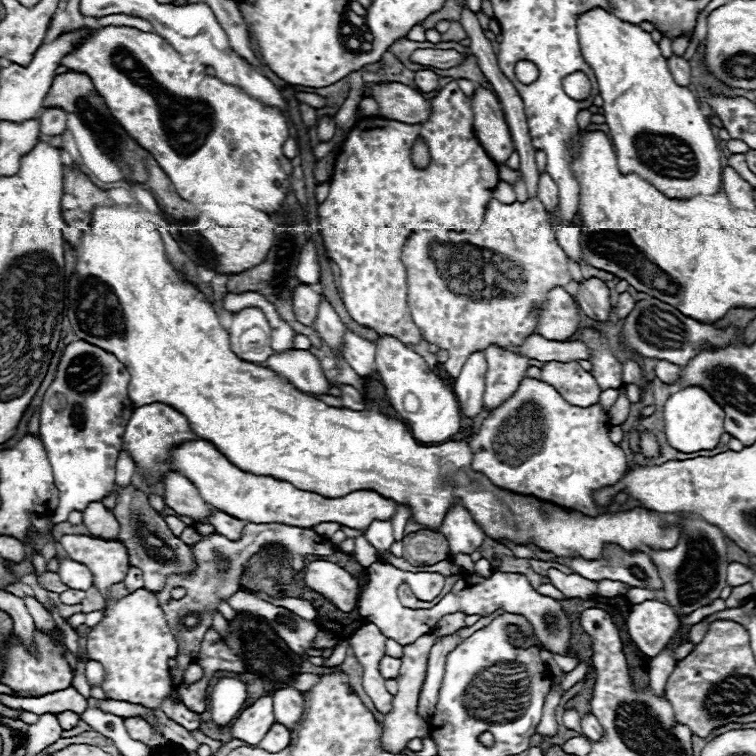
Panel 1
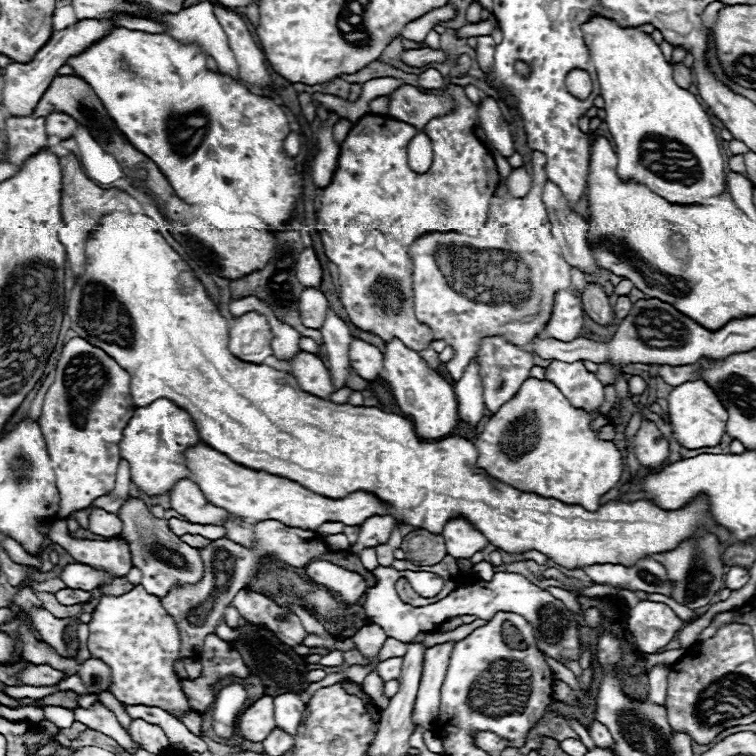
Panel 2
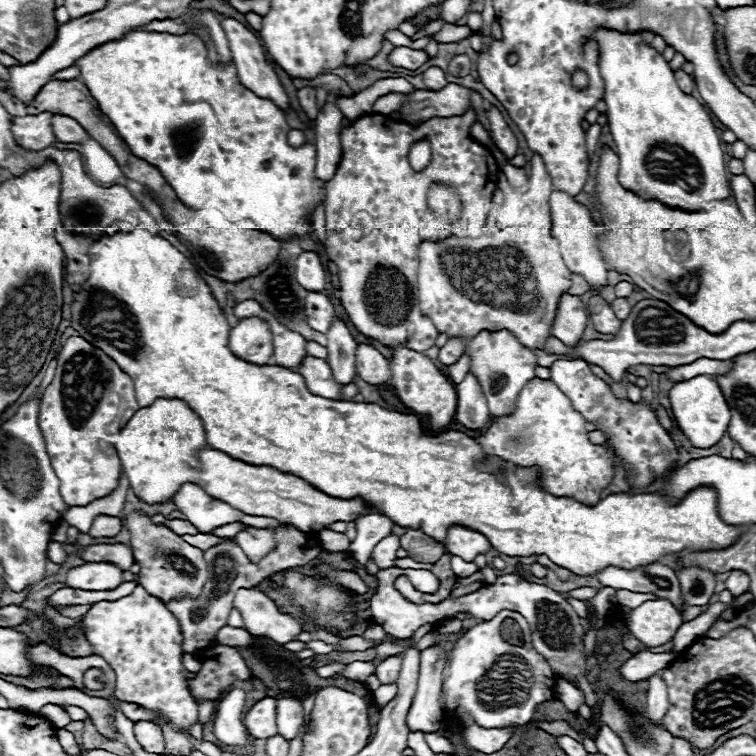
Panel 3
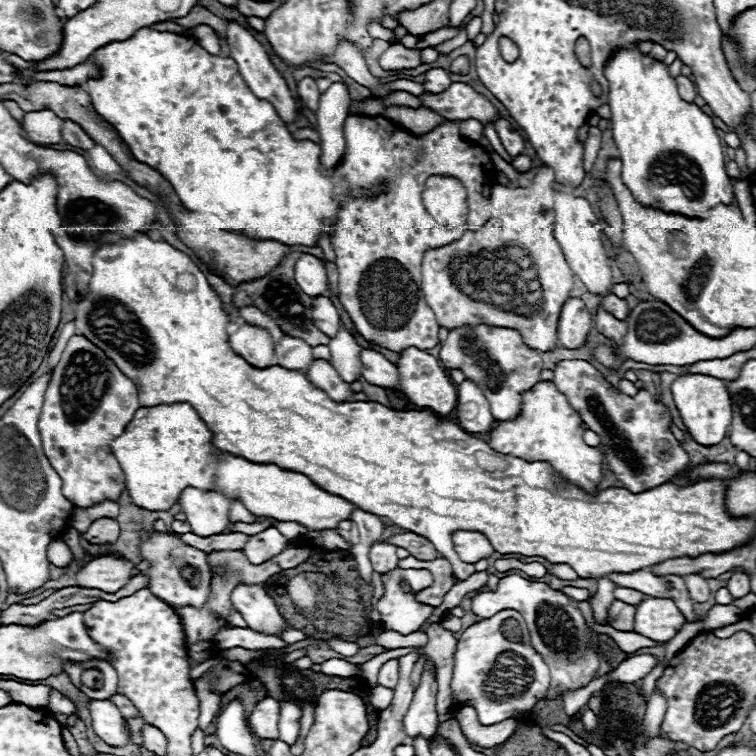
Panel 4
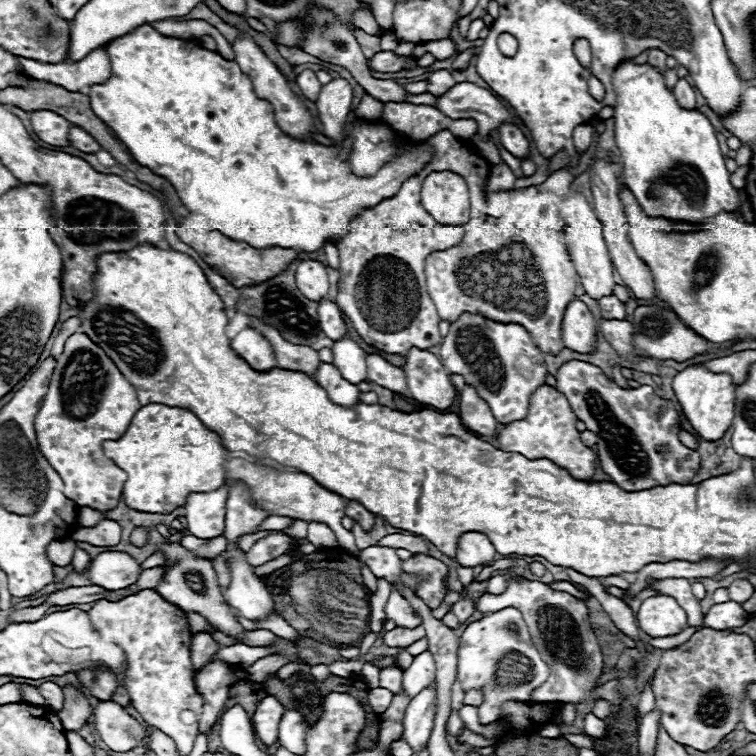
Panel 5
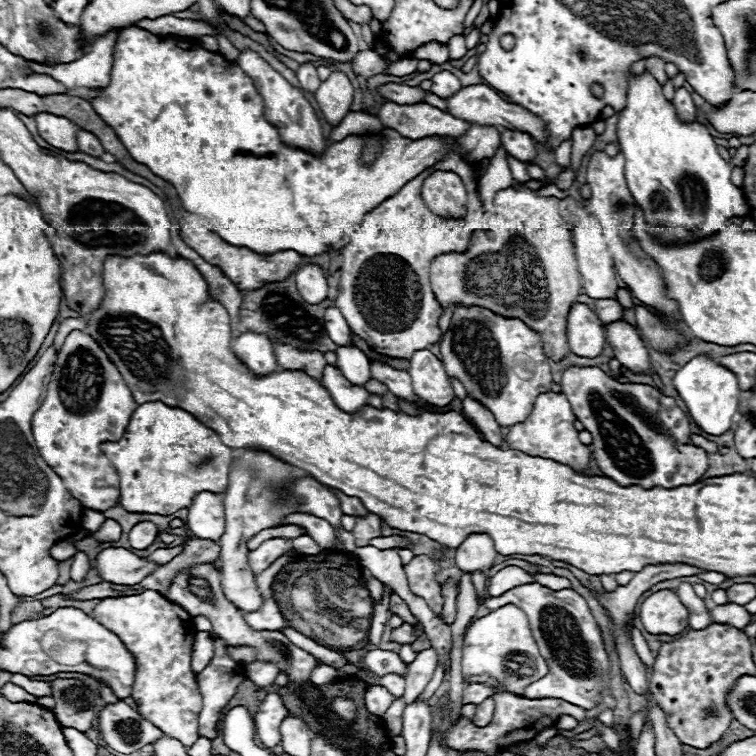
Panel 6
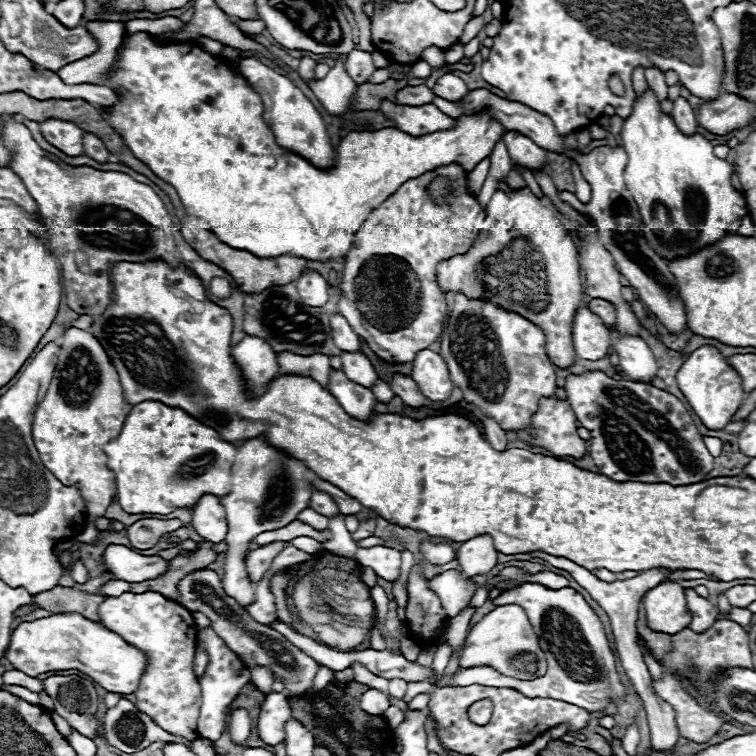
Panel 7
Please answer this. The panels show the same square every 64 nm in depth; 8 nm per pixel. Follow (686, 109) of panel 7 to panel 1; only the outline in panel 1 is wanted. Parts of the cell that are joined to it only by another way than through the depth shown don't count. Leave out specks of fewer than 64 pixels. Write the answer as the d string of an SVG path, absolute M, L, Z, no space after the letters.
M672 54L672 56L668 58L668 68L670 68L674 80L676 80L680 86L688 86L688 84L690 84L690 62L688 62L684 56Z

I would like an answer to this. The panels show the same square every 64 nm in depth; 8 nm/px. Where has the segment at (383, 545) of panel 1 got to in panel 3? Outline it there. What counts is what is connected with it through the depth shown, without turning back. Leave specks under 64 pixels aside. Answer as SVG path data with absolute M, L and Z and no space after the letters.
M366 514L366 516L360 516L356 520L356 528L358 528L358 534L356 538L352 540L350 544L350 552L352 556L362 564L366 566L366 560L368 556L372 554L372 548L392 532L392 526L394 522L384 516L384 514Z

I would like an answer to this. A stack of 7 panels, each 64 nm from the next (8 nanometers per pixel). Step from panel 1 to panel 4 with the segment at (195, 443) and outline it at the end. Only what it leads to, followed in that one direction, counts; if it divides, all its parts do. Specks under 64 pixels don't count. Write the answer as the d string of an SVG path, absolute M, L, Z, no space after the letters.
M220 454L214 468L216 484L212 490L222 492L228 500L240 500L248 512L260 518L274 518L280 522L298 522L308 530L336 530L349 540L349 532L338 529L340 520L350 520L350 514L356 510L356 504L328 494L326 490L318 488L310 478L304 474L296 474L290 470L280 470L274 464L254 464L244 458L232 454Z

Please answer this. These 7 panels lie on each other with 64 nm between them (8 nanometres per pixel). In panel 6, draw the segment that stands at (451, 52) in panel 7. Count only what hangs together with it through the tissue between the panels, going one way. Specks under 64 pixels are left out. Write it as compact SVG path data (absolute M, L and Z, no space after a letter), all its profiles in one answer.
M455 35L447 43L449 49L449 60L462 58L466 52L465 38L463 35Z

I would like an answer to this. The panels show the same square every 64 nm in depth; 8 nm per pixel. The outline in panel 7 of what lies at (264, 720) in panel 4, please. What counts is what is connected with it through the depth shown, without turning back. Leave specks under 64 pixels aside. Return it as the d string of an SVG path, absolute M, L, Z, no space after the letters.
M270 692L264 698L264 704L260 706L258 714L258 736L268 744L276 746L284 740L284 724L292 718L292 710L288 706L288 700L280 692Z

